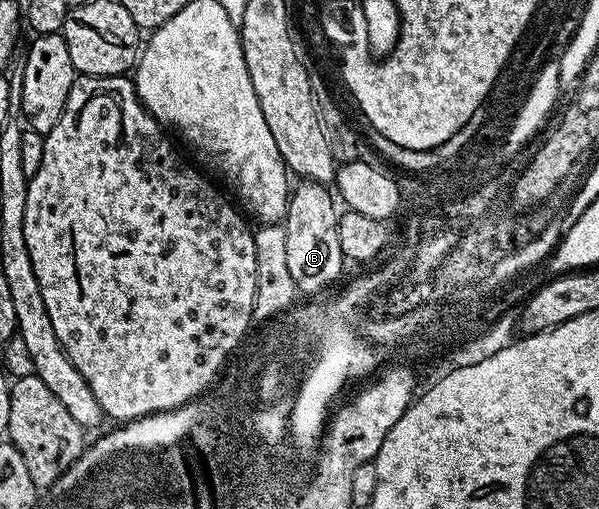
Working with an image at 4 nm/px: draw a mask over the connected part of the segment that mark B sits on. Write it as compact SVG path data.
M301 181L298 184L298 187L296 184L290 190L289 207L283 220L287 241L287 273L298 292L306 291L306 296L313 297L318 294L316 291L331 286L340 277L341 266L346 266L347 260L339 245L339 207L334 192L323 183Z

